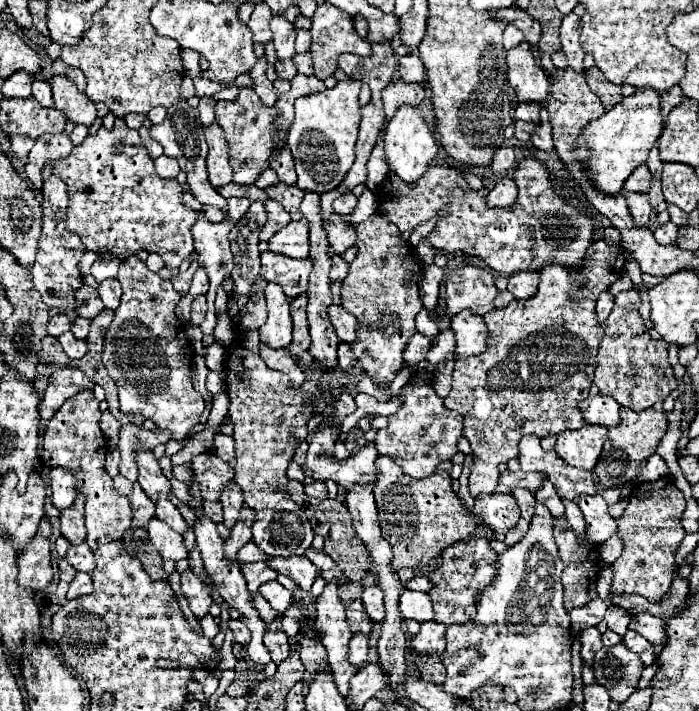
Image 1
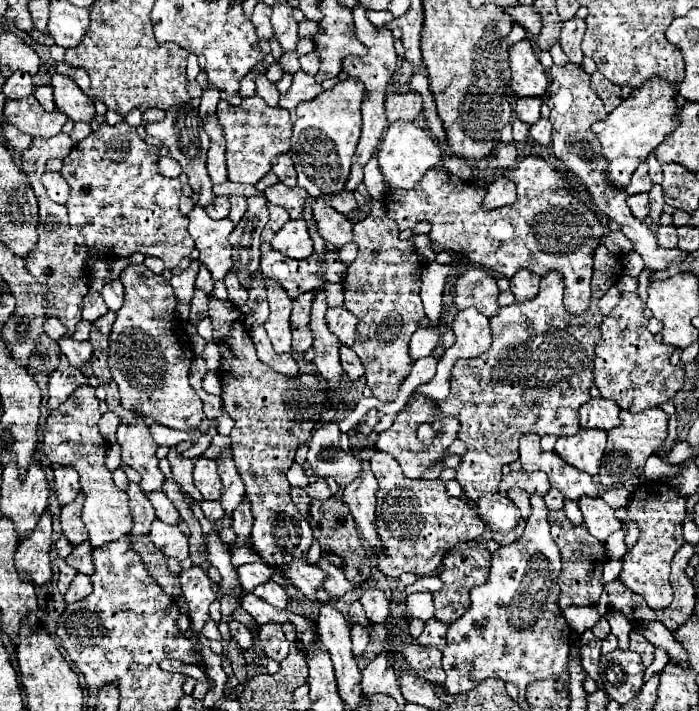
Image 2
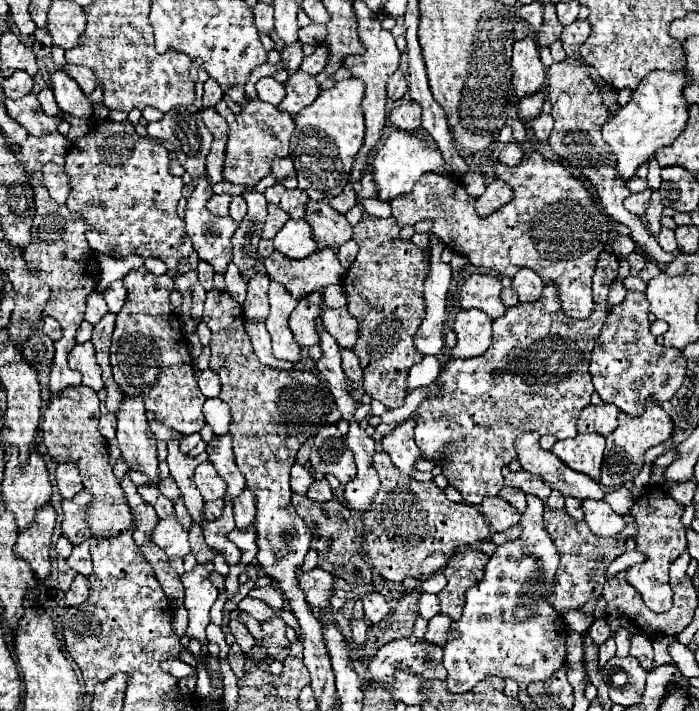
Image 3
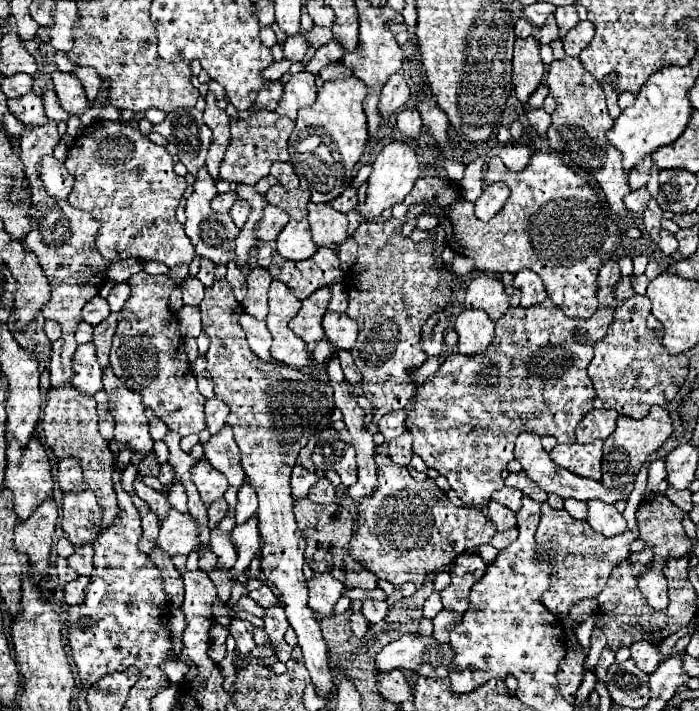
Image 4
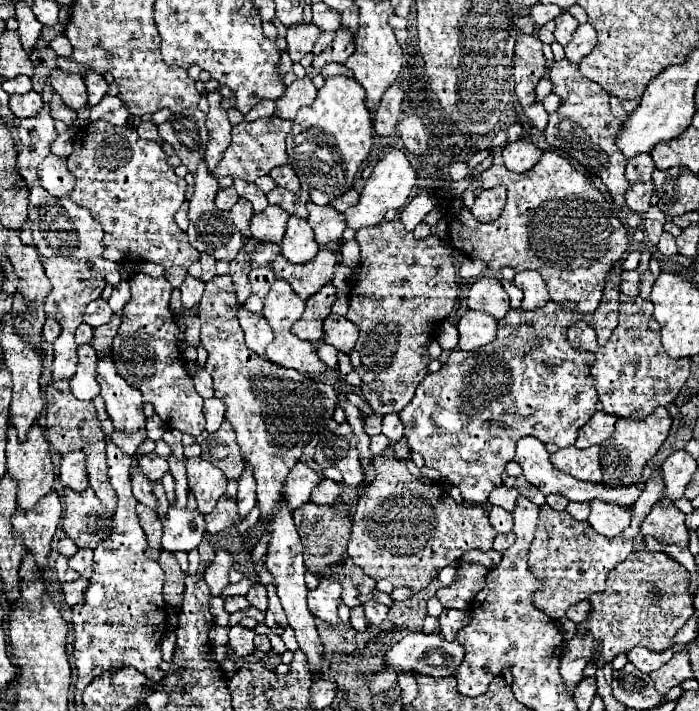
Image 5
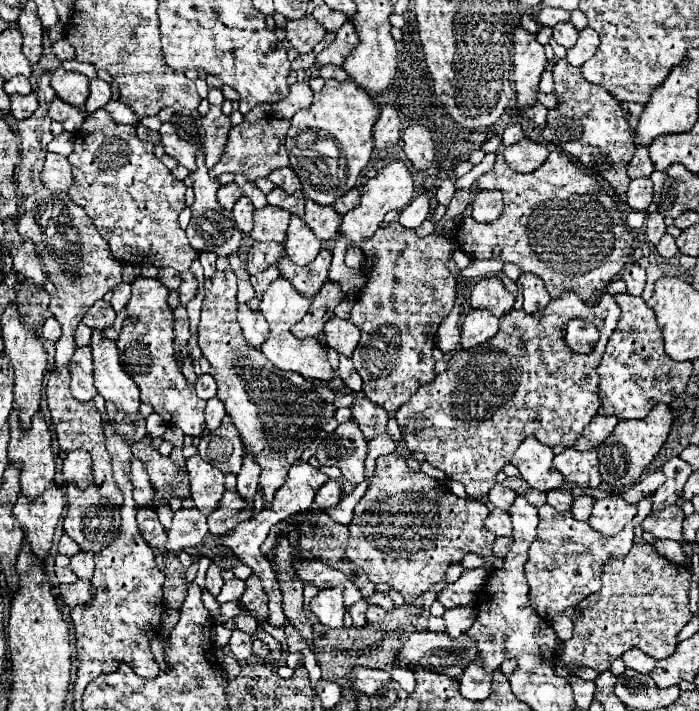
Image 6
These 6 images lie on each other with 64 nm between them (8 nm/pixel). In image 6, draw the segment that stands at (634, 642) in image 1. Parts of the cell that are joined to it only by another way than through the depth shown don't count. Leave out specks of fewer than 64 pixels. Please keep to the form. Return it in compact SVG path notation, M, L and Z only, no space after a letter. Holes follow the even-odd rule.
M634 648L634 650L624 652L622 660L624 660L624 664L626 664L628 668L632 668L632 670L636 670L636 672L642 672L642 674L650 674L652 668L656 666L656 660L652 660L652 656L644 654L640 648L638 648L638 650Z

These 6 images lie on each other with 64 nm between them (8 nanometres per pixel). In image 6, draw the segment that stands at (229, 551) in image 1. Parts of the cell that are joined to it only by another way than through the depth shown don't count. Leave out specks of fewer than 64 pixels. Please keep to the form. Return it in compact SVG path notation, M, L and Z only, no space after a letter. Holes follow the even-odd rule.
M246 454L242 462L242 470L238 474L238 494L246 504L254 502L254 496L258 492L258 474L260 474L260 466L254 462L250 454Z

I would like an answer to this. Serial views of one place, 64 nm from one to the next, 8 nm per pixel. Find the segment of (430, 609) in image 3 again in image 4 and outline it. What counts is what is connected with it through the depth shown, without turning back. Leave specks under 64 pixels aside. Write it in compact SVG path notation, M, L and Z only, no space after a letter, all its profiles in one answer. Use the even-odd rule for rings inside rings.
M434 592L432 596L428 596L428 600L424 602L424 608L422 608L422 616L424 618L434 618L438 612L442 610L442 602L440 602L440 594Z

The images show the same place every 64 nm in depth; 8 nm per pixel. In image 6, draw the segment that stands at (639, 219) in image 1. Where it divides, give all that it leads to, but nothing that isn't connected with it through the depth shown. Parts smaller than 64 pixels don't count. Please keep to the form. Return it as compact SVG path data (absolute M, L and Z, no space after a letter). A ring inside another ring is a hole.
M638 178L632 180L626 192L626 202L636 212L646 212L652 202L652 180L650 178Z

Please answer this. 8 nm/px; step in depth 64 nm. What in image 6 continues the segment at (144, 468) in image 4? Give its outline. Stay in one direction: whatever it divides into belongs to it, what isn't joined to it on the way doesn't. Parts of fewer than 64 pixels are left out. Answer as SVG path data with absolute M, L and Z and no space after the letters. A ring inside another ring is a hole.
M146 436L140 442L132 444L132 454L134 458L144 462L144 468L150 476L150 482L156 490L154 496L154 506L158 498L164 498L167 503L173 496L181 499L190 496L190 486L188 486L188 478L178 478L178 470L172 464L170 458L162 456L158 450L150 448L150 436Z

